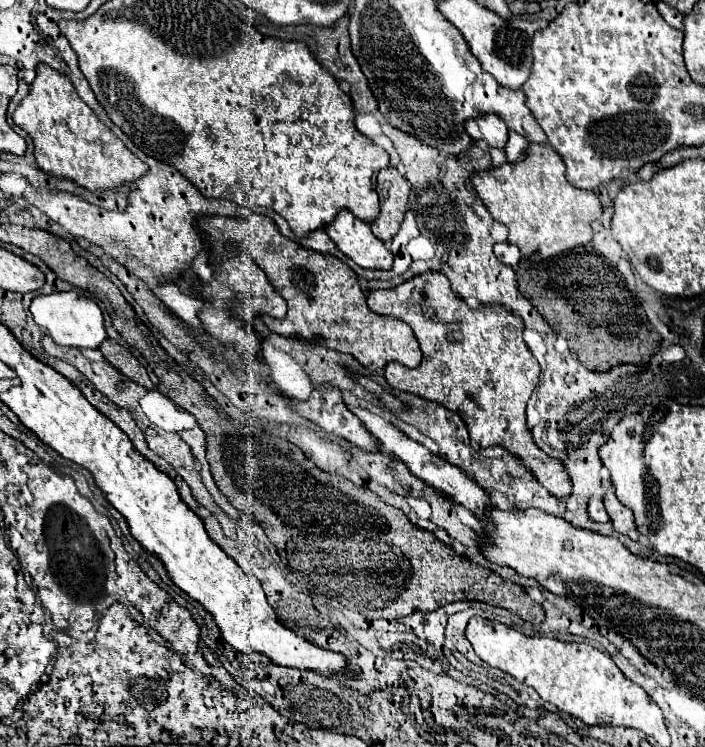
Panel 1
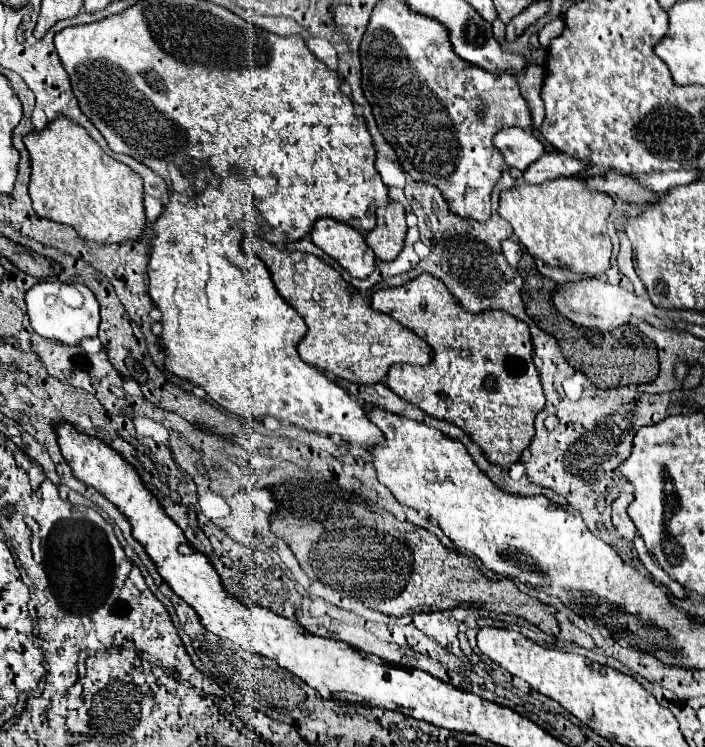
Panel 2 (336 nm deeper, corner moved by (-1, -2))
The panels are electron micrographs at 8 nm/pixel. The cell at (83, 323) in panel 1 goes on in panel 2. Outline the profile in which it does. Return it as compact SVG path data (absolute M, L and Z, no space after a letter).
M43 280L25 293L27 315L35 333L45 339L55 339L65 345L79 345L85 337L97 337L99 329L99 303L83 283L61 283Z

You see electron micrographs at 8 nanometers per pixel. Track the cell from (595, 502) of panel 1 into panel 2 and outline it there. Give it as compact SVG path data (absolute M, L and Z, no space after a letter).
M629 485L619 495L619 499L615 499L615 503L613 503L613 525L619 531L619 535L627 541L633 541L635 535L637 535L637 529L635 529L633 521L627 515L627 507L629 507L631 501L633 501L633 485Z

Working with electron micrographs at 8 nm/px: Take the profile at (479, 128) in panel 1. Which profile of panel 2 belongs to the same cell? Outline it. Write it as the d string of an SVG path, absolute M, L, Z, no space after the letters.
M503 129L495 135L495 145L501 149L505 163L519 171L525 171L529 163L535 163L543 153L545 147L541 141L533 137L529 129Z

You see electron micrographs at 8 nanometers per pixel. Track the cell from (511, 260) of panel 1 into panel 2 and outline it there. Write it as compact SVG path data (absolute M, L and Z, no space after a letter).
M505 239L505 241L501 243L501 249L503 249L505 259L507 259L511 265L517 265L517 261L521 259L521 247L519 247L513 239Z

